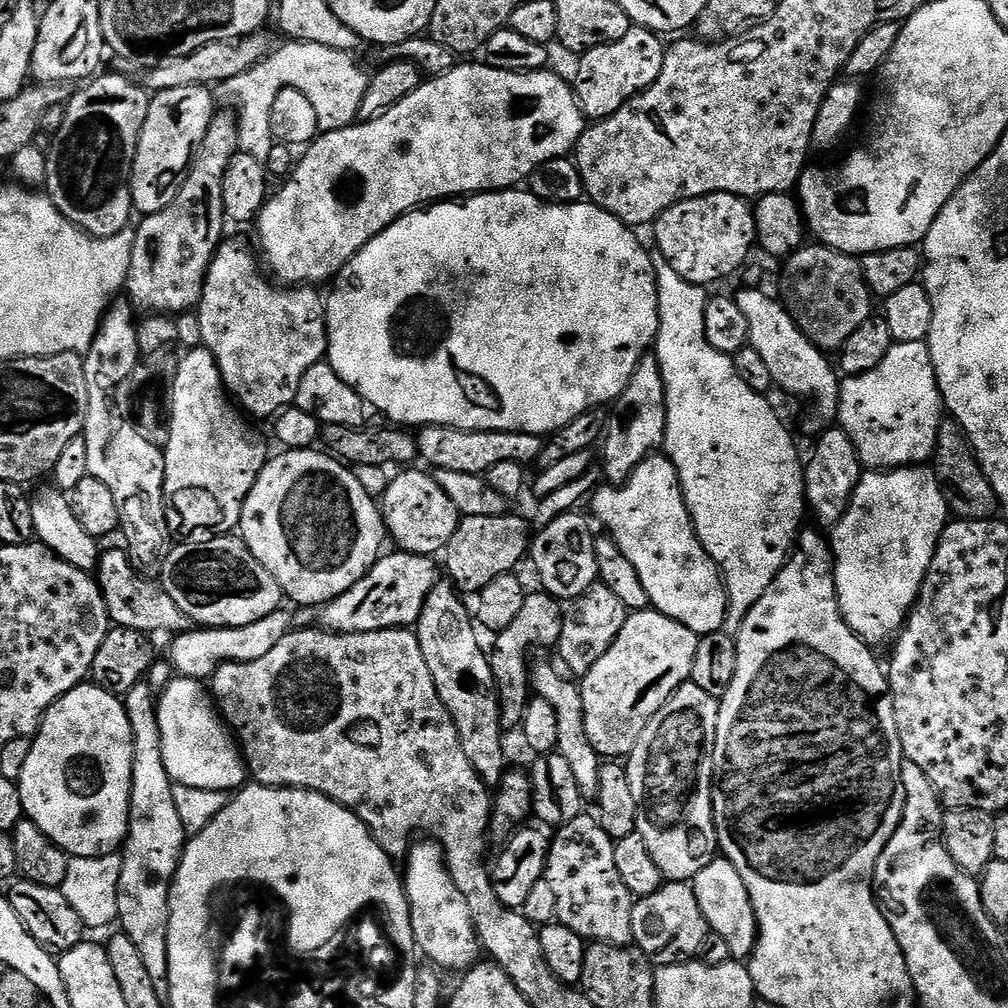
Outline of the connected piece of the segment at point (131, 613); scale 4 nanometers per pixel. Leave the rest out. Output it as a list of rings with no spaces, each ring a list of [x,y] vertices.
[[[123,547],[101,551],[100,562],[96,565],[94,579],[100,586],[100,593],[106,602],[109,621],[115,627],[138,630],[145,634],[152,632],[172,632],[179,634],[193,631],[194,625],[190,617],[178,610],[174,598],[164,592],[163,587],[155,579],[145,578],[136,571],[132,560]]]

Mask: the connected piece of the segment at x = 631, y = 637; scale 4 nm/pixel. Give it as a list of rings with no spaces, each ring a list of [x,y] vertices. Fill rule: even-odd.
[[[645,610],[629,615],[610,650],[606,650],[606,654],[602,654],[602,658],[598,658],[598,662],[594,662],[594,666],[590,666],[588,673],[579,681],[582,710],[586,718],[586,738],[590,738],[590,746],[594,746],[601,758],[627,758],[642,730],[646,730],[650,718],[666,706],[669,698],[683,684],[689,683],[697,639],[696,633],[661,612]]]

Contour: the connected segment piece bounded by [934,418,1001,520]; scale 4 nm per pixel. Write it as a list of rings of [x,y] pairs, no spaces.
[[[951,418],[945,419],[938,430],[934,471],[936,479],[952,495],[950,512],[953,517],[961,520],[991,520],[1001,511],[1000,500],[994,494],[994,486],[990,486],[986,474],[980,469],[980,462],[968,443],[968,437]]]

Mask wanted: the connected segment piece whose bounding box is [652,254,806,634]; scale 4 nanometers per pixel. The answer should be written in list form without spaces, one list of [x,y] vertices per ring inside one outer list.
[[[659,254],[652,256],[652,265],[656,271],[660,319],[654,355],[660,363],[666,390],[663,451],[676,468],[684,501],[696,527],[696,537],[724,577],[724,587],[728,590],[728,613],[723,631],[735,634],[793,551],[802,528],[802,518],[806,516],[804,464],[779,414],[768,405],[769,397],[750,390],[750,386],[738,378],[732,357],[710,346],[704,321],[704,311],[710,299],[709,289],[686,282],[674,274],[670,262],[663,260]]]

